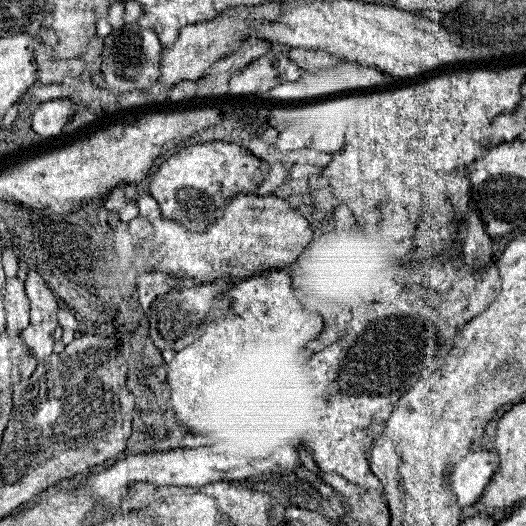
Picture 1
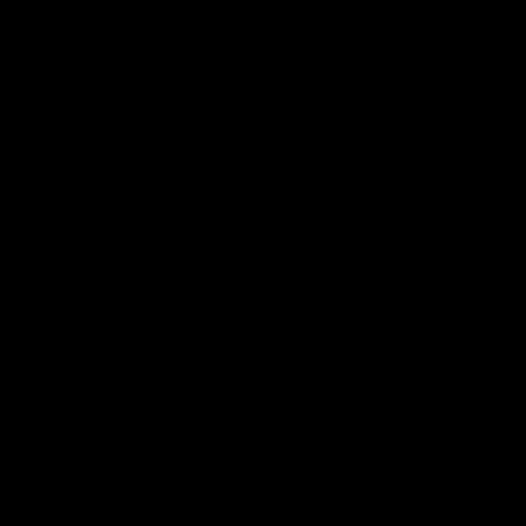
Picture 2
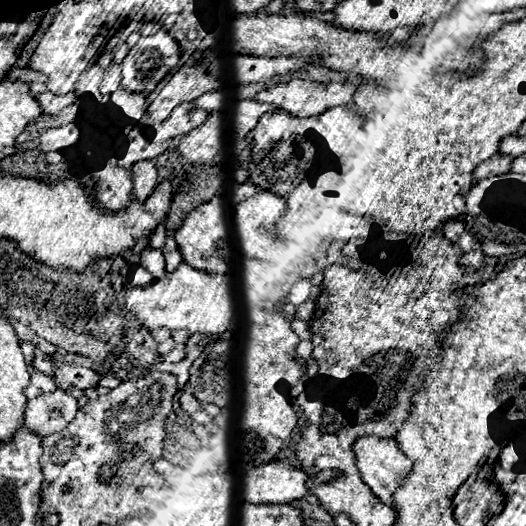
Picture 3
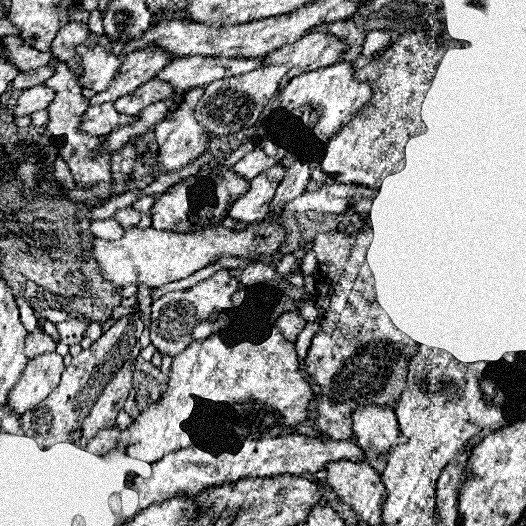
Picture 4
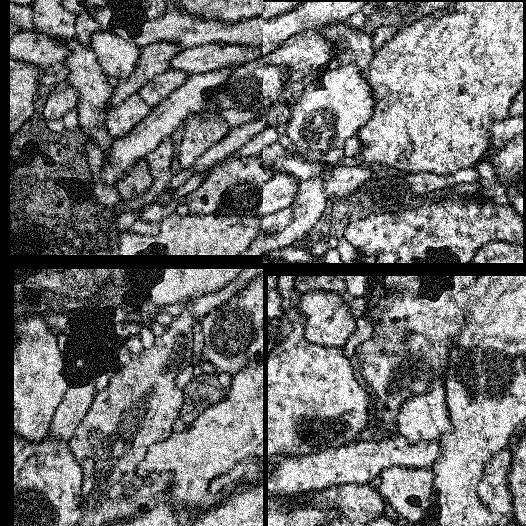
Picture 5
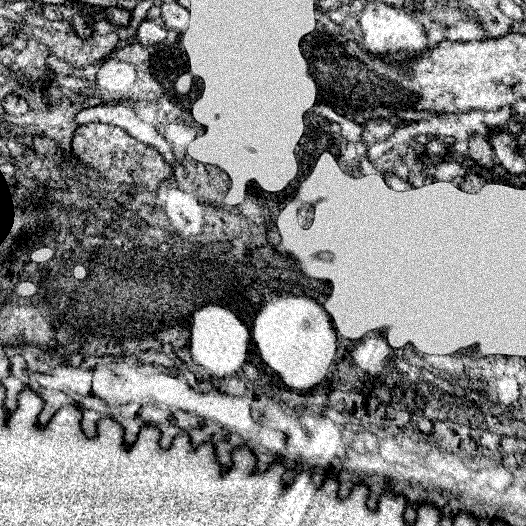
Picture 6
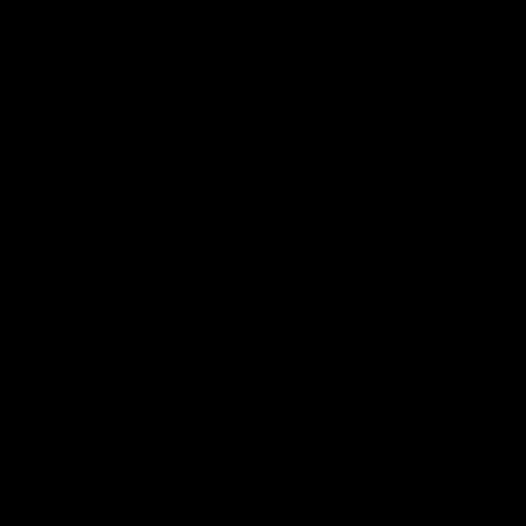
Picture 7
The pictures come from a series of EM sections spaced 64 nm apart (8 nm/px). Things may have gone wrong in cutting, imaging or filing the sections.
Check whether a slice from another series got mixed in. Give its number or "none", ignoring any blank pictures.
6

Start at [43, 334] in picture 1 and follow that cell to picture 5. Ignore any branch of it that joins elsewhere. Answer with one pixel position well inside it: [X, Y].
[68, 416]

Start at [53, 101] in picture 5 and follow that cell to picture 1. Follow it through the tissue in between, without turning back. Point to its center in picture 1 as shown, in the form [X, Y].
[49, 119]

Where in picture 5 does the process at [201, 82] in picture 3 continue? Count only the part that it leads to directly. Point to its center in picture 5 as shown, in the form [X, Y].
[155, 60]

